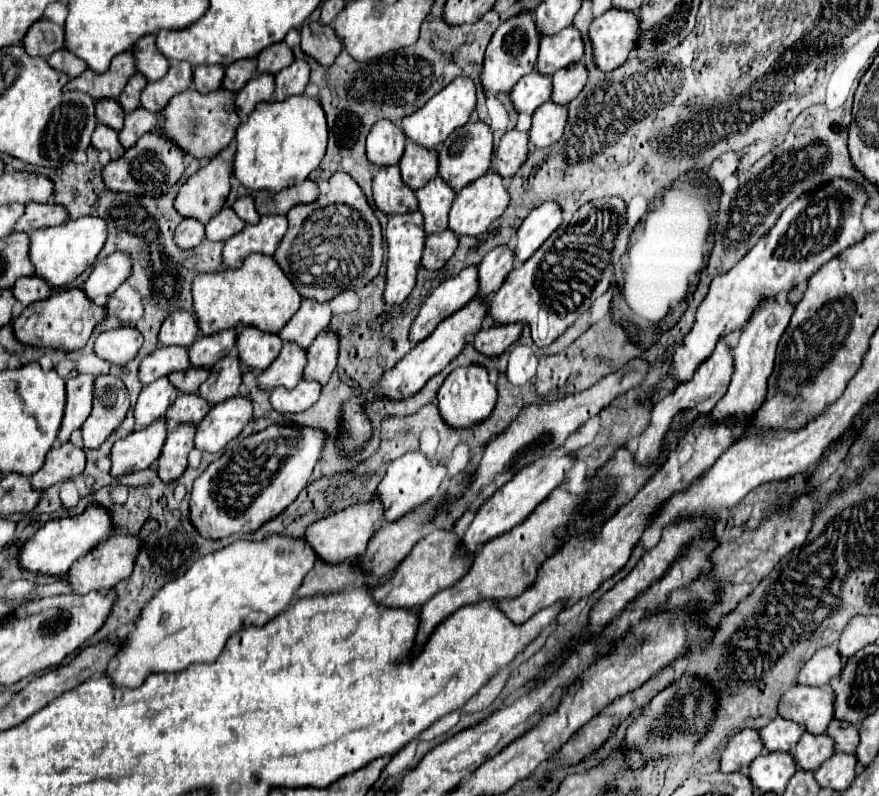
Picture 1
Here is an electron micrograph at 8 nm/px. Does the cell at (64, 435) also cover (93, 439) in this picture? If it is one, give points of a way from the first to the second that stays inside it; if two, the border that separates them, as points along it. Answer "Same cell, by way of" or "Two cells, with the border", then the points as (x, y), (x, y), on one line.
Two cells, with the border (81, 429), (82, 425), (86, 422), (86, 419), (90, 416), (92, 410), (95, 376)

